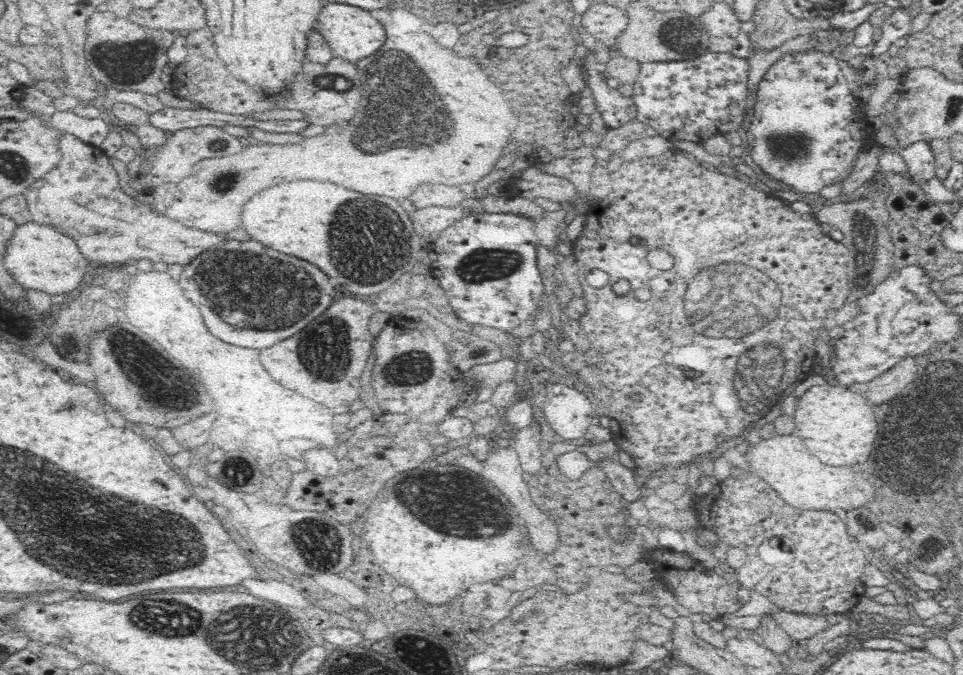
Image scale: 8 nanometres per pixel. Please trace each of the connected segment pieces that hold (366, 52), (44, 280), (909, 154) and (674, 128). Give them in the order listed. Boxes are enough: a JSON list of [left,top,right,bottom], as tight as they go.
[[318,4,386,63],[6,222,88,296],[900,141,939,182],[628,49,749,144]]

